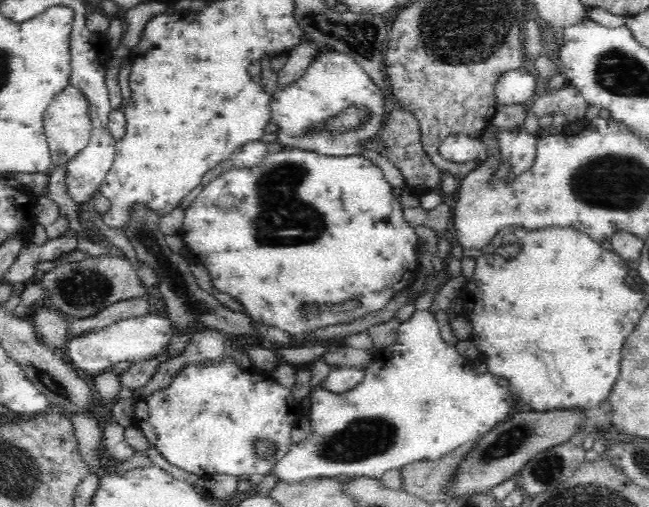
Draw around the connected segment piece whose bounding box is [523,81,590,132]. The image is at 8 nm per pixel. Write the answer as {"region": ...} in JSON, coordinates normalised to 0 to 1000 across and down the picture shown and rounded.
{"region":[[[875,160],[860,179],[847,179],[823,197],[817,213],[812,213],[810,241],[806,252],[814,260],[826,260],[829,237],[835,229],[857,223],[867,225],[875,241],[900,233],[906,199],[878,168]]]}

